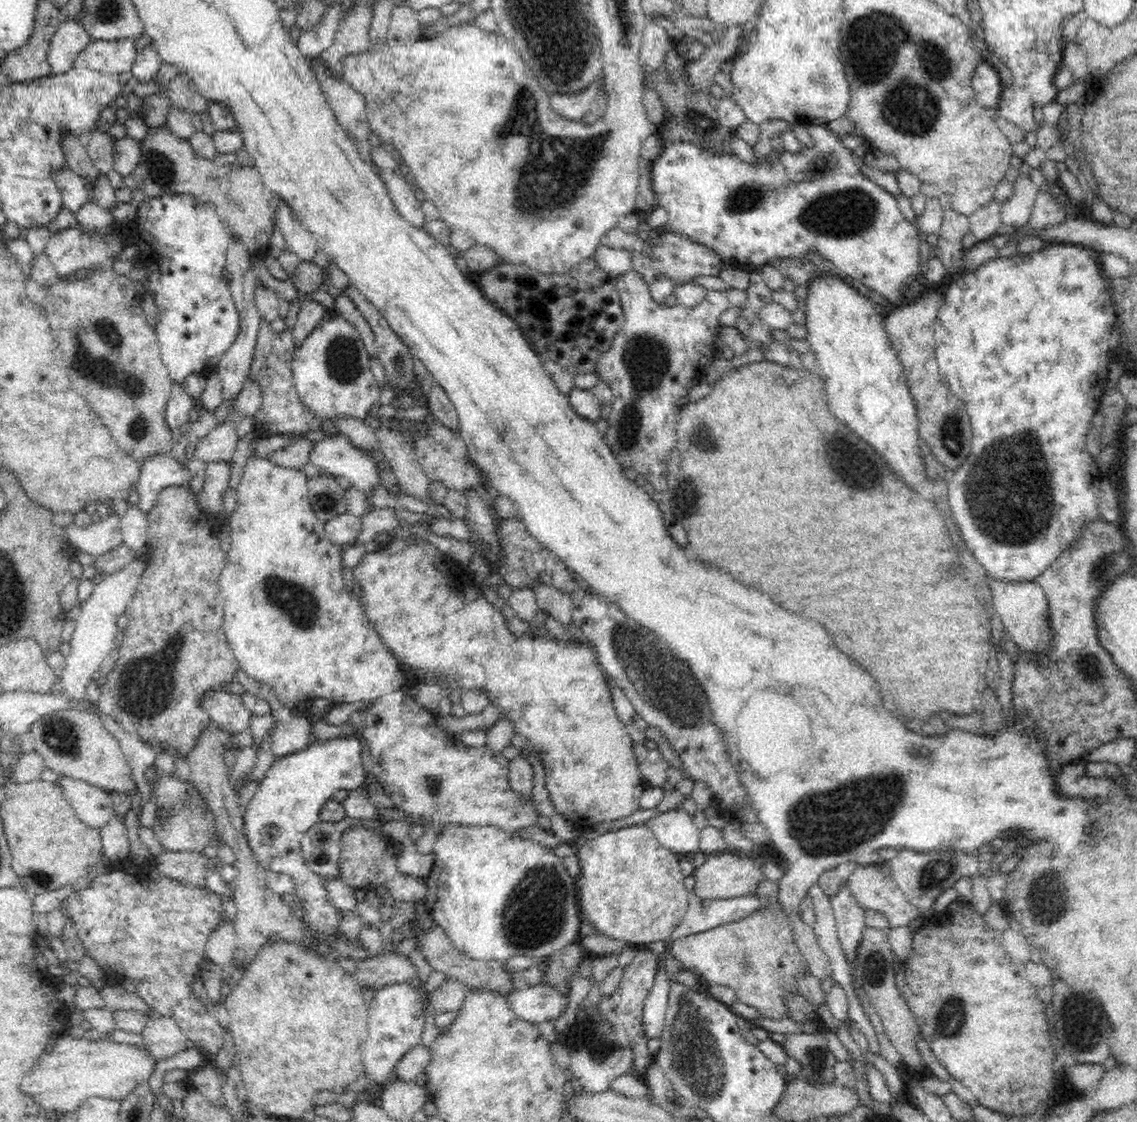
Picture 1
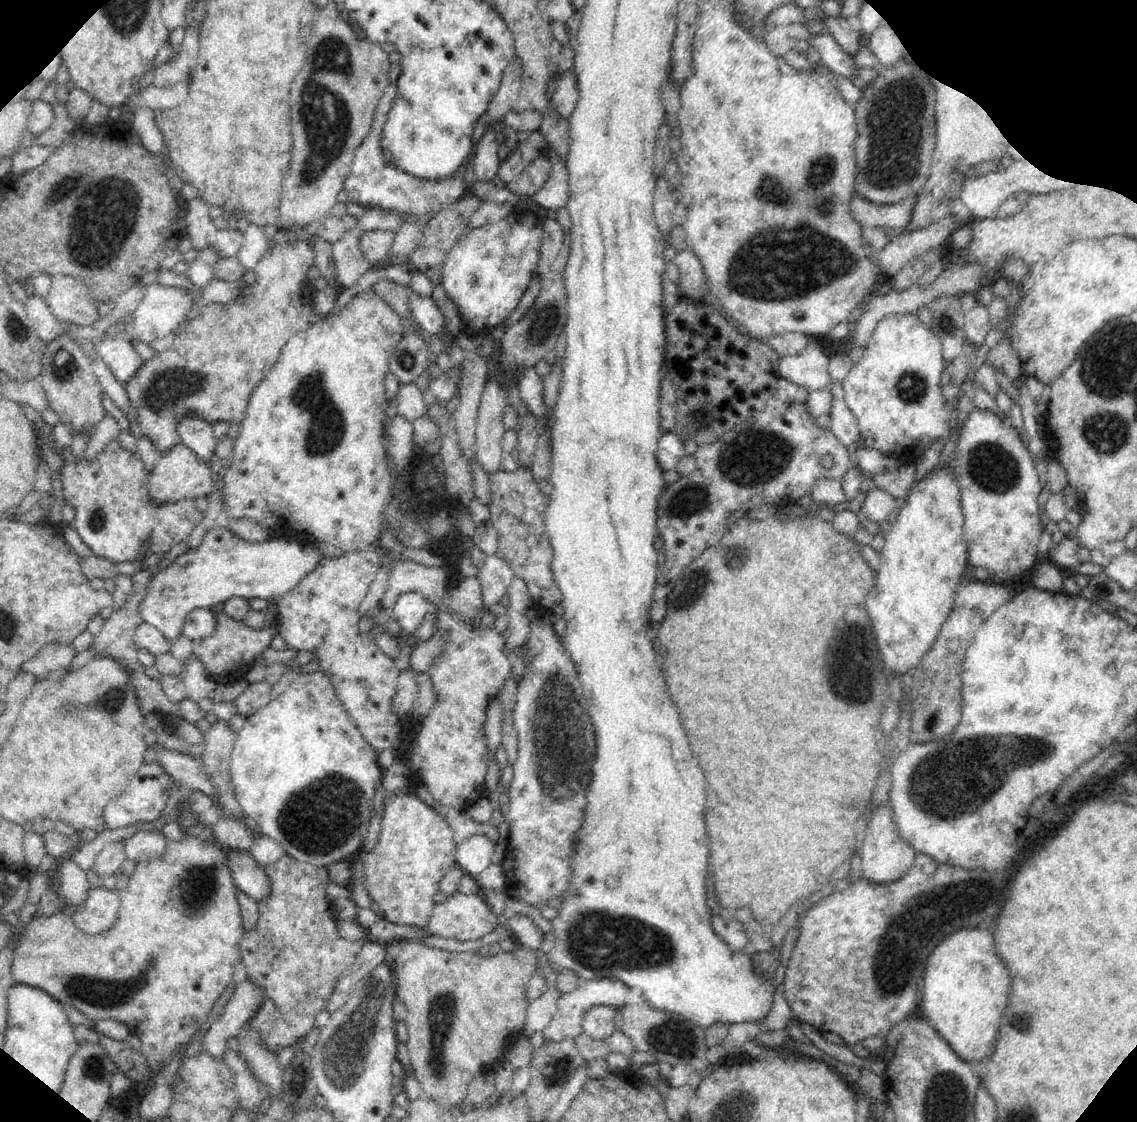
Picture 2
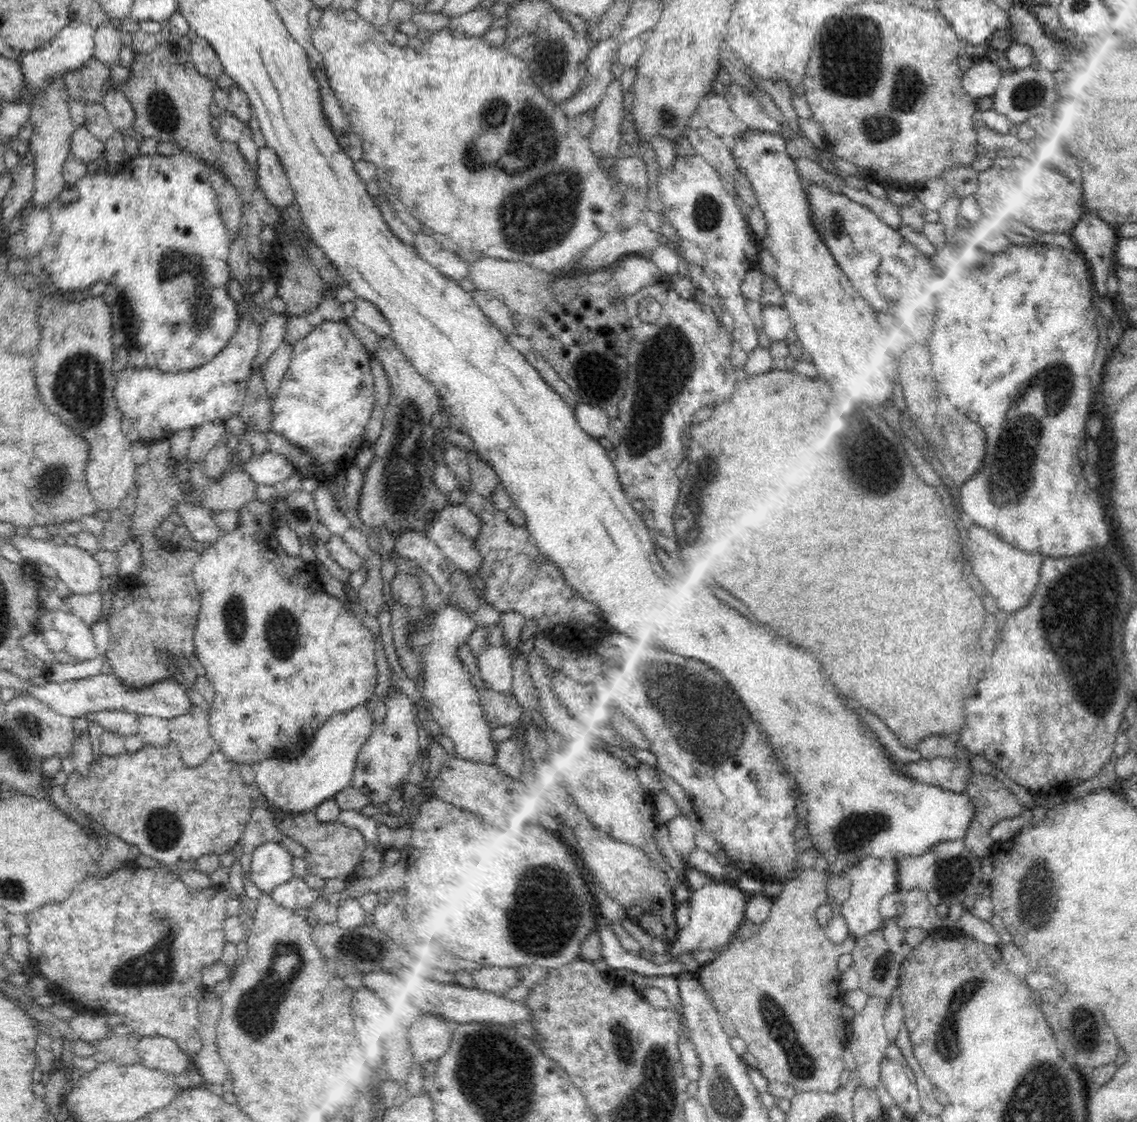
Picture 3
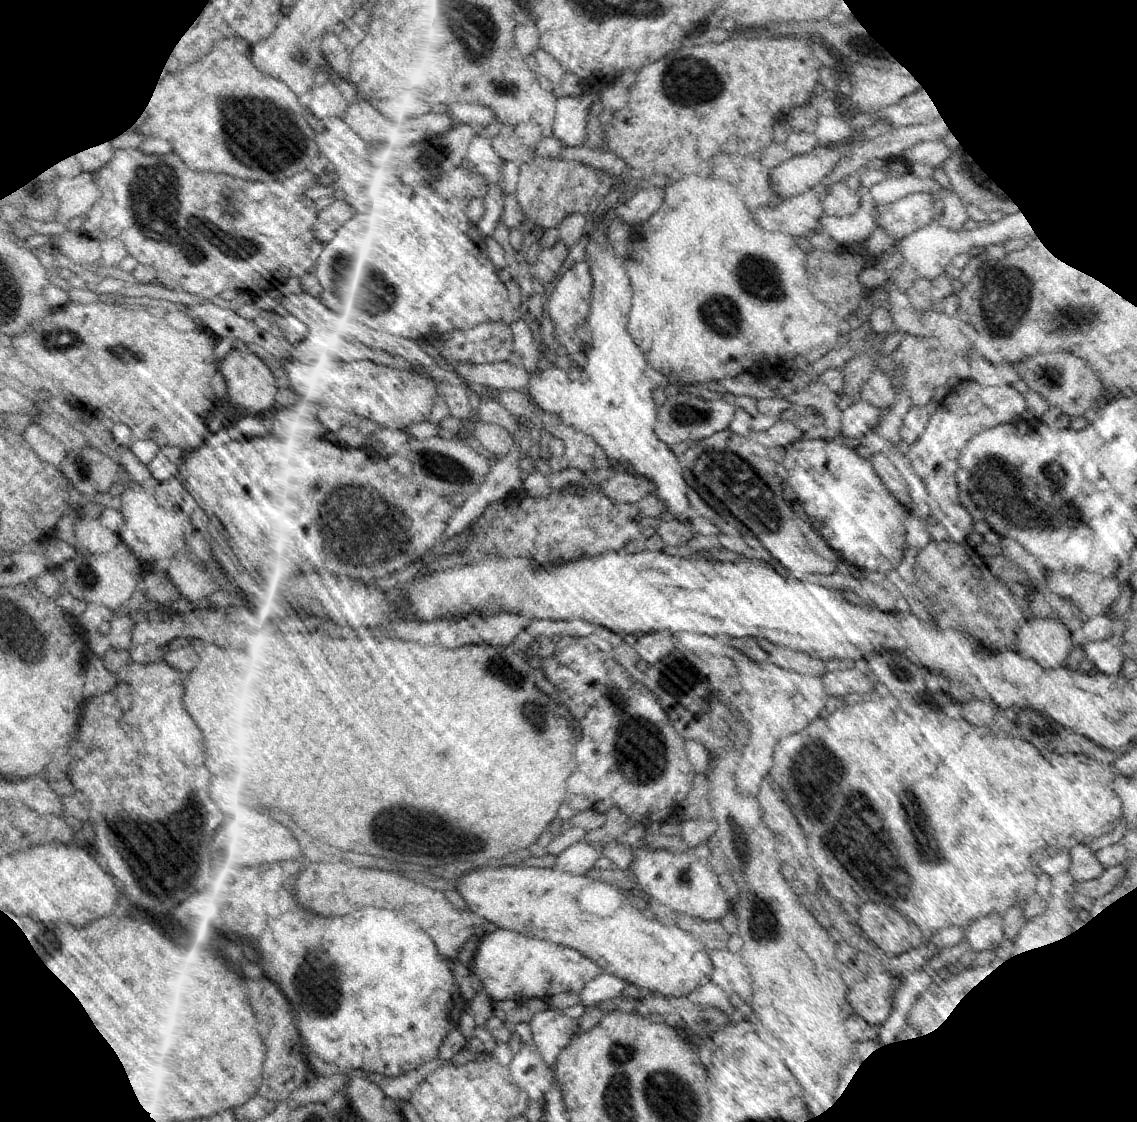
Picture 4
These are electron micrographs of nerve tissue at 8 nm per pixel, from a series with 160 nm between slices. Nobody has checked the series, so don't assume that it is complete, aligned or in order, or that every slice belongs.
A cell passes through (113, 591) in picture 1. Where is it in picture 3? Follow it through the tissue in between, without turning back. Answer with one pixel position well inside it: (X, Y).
(80, 640)

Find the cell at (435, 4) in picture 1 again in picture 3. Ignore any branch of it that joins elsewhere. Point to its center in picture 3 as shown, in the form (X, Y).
(479, 22)

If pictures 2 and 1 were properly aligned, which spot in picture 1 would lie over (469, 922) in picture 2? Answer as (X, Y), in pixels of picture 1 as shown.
(714, 886)

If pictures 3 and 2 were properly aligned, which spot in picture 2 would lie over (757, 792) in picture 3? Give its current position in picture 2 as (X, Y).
(561, 859)

